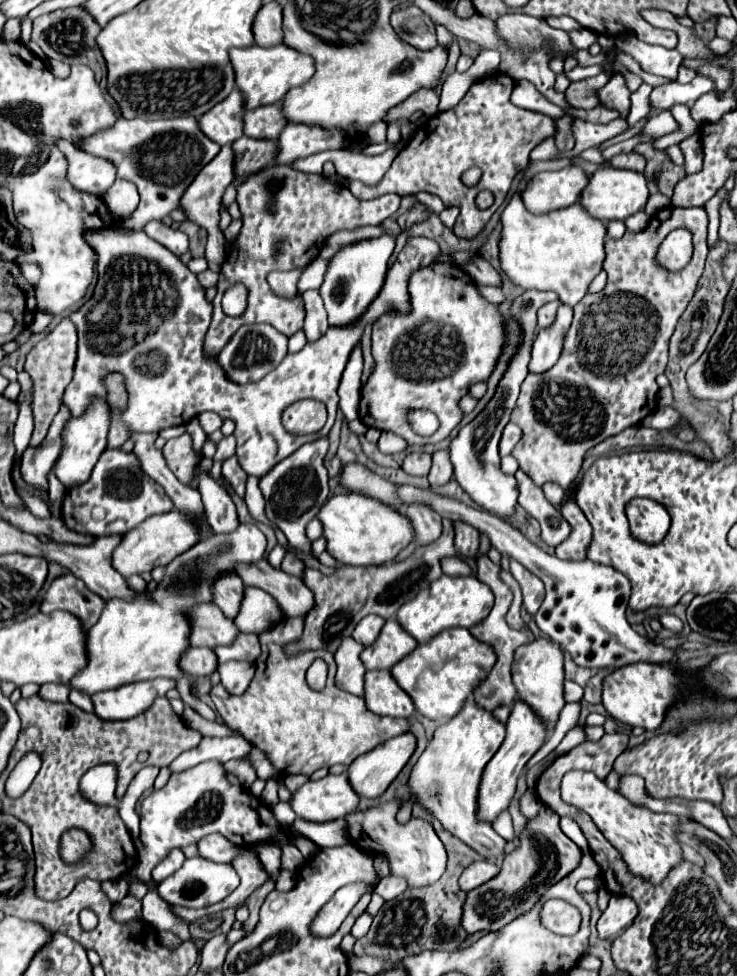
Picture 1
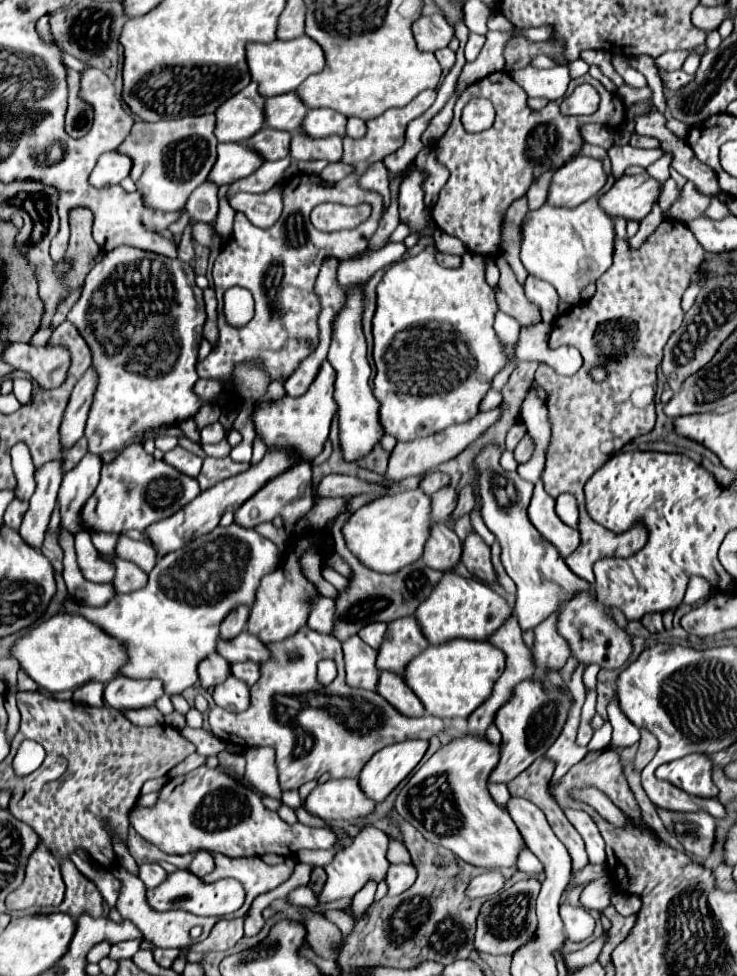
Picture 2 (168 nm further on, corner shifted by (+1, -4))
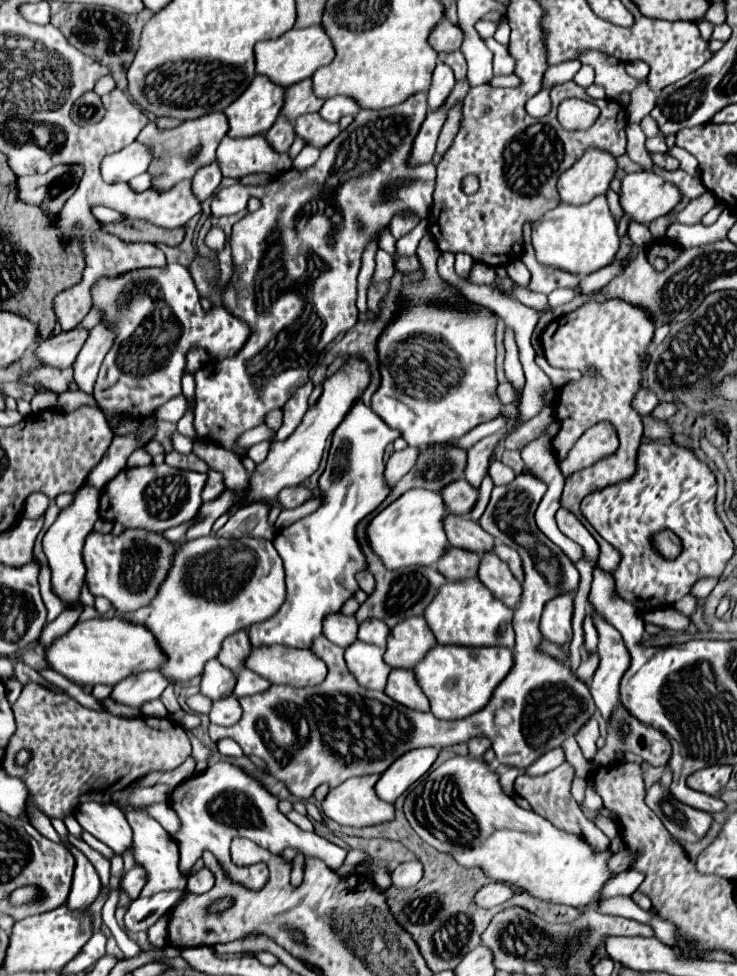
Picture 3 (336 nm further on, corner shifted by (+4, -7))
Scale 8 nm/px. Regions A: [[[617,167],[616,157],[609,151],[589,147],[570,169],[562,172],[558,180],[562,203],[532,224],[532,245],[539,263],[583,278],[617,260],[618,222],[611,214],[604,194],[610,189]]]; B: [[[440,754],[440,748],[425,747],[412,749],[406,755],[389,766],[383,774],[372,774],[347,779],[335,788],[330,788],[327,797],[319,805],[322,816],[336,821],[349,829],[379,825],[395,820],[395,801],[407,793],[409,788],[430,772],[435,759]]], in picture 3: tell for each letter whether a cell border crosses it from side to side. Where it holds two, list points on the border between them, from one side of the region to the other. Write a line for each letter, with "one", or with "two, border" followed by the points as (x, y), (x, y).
A: two, border (603, 194), (597, 194), (582, 204), (562, 202)
B: two, border (380, 774), (375, 783), (375, 792), (384, 801), (393, 803)

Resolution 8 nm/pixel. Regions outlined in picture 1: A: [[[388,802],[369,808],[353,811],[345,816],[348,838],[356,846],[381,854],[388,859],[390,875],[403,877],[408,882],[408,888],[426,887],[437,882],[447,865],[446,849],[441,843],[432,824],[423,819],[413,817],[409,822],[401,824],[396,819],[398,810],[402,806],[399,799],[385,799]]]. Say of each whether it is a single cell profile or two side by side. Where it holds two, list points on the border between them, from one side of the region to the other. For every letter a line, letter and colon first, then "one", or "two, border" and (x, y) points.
A: one

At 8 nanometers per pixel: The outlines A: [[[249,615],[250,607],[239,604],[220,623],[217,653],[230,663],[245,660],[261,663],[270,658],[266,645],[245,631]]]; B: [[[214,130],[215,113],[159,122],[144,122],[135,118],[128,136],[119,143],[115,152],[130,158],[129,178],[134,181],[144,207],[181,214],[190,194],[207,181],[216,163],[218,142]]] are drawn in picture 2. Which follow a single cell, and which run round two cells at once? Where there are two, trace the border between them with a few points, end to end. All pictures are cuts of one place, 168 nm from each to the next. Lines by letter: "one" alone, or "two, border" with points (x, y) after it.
A: two, border (244, 631), (229, 639), (219, 637)
B: one

